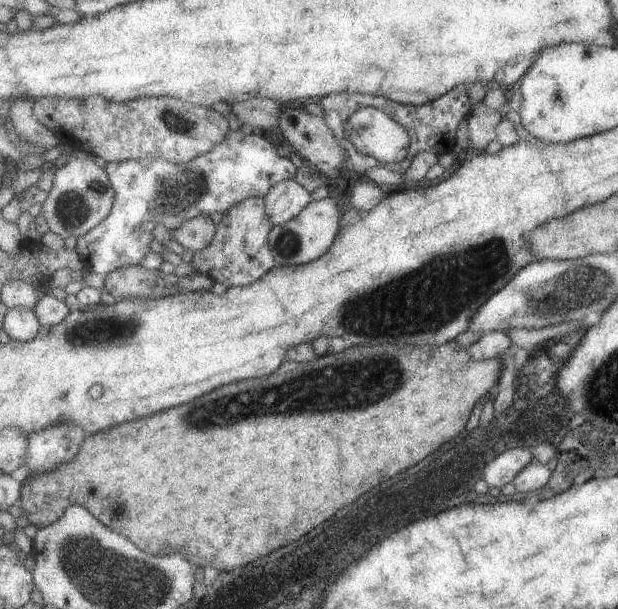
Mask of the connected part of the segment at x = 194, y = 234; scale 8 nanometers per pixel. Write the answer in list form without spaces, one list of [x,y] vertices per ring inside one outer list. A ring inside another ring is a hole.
[[[201,215],[195,219],[185,221],[183,227],[170,231],[174,239],[180,242],[186,250],[194,250],[195,253],[207,249],[217,235],[217,223],[209,216]]]

